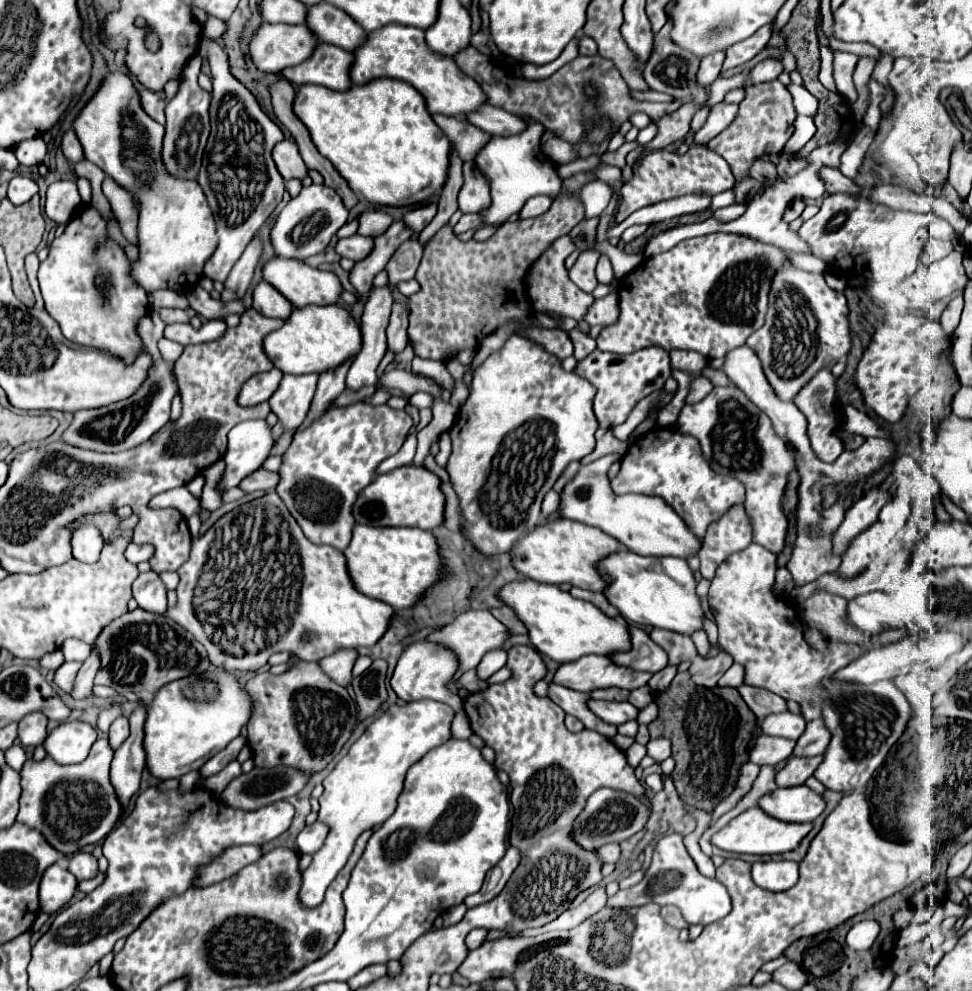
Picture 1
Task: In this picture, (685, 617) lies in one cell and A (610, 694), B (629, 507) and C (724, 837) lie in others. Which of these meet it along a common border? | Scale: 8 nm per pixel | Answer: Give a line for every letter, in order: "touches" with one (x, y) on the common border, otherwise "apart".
A: apart
B: touches (653, 555)
C: apart

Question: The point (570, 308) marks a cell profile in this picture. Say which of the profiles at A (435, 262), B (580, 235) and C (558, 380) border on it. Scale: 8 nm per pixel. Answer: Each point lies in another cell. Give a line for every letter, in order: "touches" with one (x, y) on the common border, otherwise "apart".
A: touches (531, 267)
B: touches (572, 241)
C: apart

